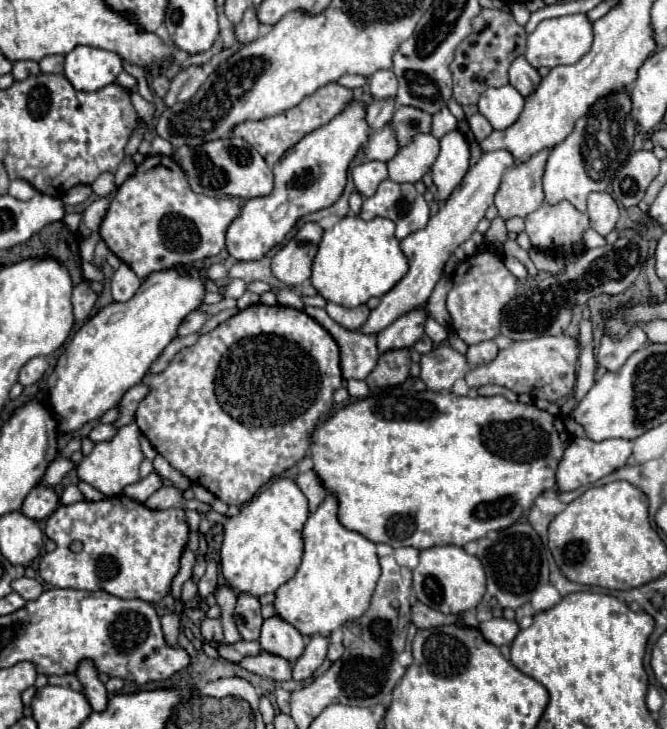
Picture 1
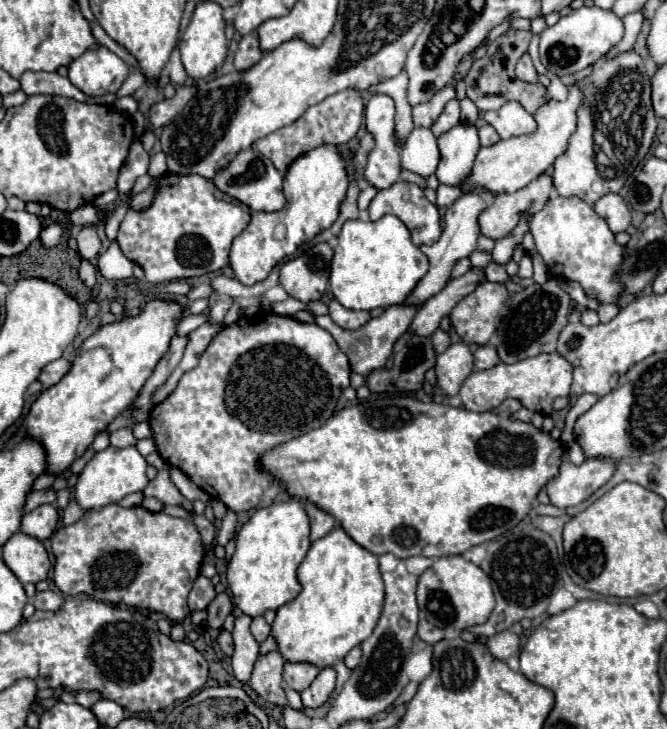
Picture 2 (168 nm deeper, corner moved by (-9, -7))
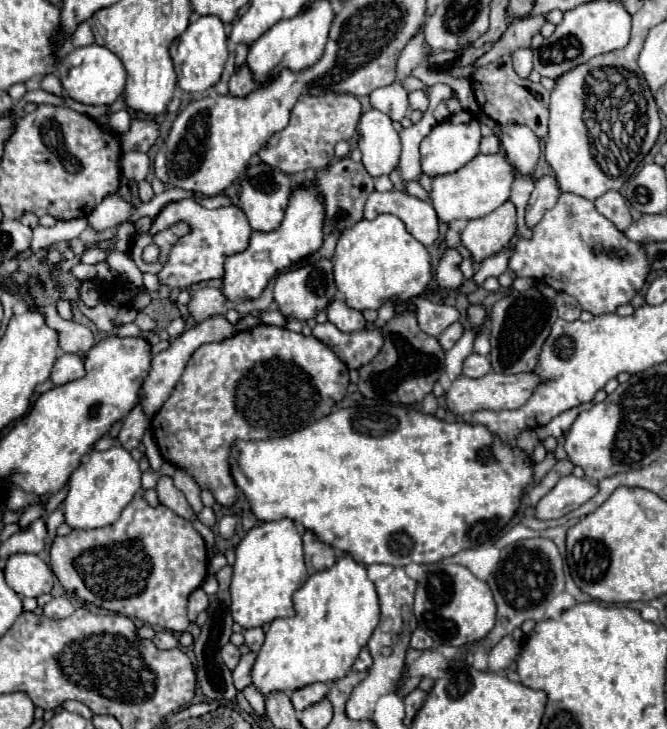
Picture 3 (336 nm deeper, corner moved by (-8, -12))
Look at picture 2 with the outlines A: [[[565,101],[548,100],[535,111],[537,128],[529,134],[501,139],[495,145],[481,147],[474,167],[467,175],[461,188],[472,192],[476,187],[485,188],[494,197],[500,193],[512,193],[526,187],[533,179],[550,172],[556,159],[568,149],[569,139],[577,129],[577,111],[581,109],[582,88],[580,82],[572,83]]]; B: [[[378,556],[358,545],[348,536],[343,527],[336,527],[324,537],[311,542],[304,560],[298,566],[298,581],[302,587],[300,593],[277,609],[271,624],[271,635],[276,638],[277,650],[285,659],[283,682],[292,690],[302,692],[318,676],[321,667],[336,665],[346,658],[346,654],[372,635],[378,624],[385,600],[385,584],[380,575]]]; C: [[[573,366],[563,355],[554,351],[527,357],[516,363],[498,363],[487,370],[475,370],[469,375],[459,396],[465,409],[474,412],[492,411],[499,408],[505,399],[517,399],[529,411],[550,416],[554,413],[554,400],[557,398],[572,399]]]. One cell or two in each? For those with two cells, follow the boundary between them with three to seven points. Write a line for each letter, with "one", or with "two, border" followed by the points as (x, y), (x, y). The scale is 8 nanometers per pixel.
A: one
B: two, border (285, 662), (307, 661), (319, 668)
C: one

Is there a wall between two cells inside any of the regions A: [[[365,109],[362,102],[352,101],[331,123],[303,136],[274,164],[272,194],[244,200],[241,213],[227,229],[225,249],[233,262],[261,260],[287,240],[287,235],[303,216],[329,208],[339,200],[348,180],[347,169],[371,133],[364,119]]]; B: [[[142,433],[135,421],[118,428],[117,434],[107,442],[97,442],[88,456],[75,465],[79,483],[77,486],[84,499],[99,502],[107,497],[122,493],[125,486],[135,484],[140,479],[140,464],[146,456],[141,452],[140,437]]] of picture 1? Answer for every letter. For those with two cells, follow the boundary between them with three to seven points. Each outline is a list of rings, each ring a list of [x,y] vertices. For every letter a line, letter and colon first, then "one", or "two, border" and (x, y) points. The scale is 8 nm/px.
A: one
B: two, border (79, 481), (81, 479), (89, 483), (107, 496)

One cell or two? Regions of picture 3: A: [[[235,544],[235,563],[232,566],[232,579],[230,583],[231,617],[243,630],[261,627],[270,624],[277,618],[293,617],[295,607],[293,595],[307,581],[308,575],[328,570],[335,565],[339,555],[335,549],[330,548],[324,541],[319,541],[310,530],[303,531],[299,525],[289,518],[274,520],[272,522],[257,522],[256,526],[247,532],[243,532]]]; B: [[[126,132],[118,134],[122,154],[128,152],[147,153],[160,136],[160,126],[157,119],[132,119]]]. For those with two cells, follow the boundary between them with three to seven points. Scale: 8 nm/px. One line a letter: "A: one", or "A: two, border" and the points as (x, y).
A: two, border (302, 532), (303, 560), (308, 574)
B: one

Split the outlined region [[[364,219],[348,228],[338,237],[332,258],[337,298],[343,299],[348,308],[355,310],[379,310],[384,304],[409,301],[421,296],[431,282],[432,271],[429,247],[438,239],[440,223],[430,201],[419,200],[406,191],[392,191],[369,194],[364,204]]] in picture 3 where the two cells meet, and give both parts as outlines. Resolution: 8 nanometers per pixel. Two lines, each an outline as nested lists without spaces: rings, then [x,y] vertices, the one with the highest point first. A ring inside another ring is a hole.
[[[406,191],[369,194],[364,204],[364,219],[373,220],[379,214],[392,214],[400,218],[409,234],[425,247],[431,247],[438,239],[440,223],[430,201],[419,200]]]
[[[379,214],[373,220],[361,219],[338,237],[336,250],[332,258],[334,266],[334,282],[337,298],[343,299],[348,308],[355,310],[379,310],[384,304],[409,301],[421,296],[431,282],[431,254],[428,247],[416,240],[405,228],[400,218],[392,214]]]

